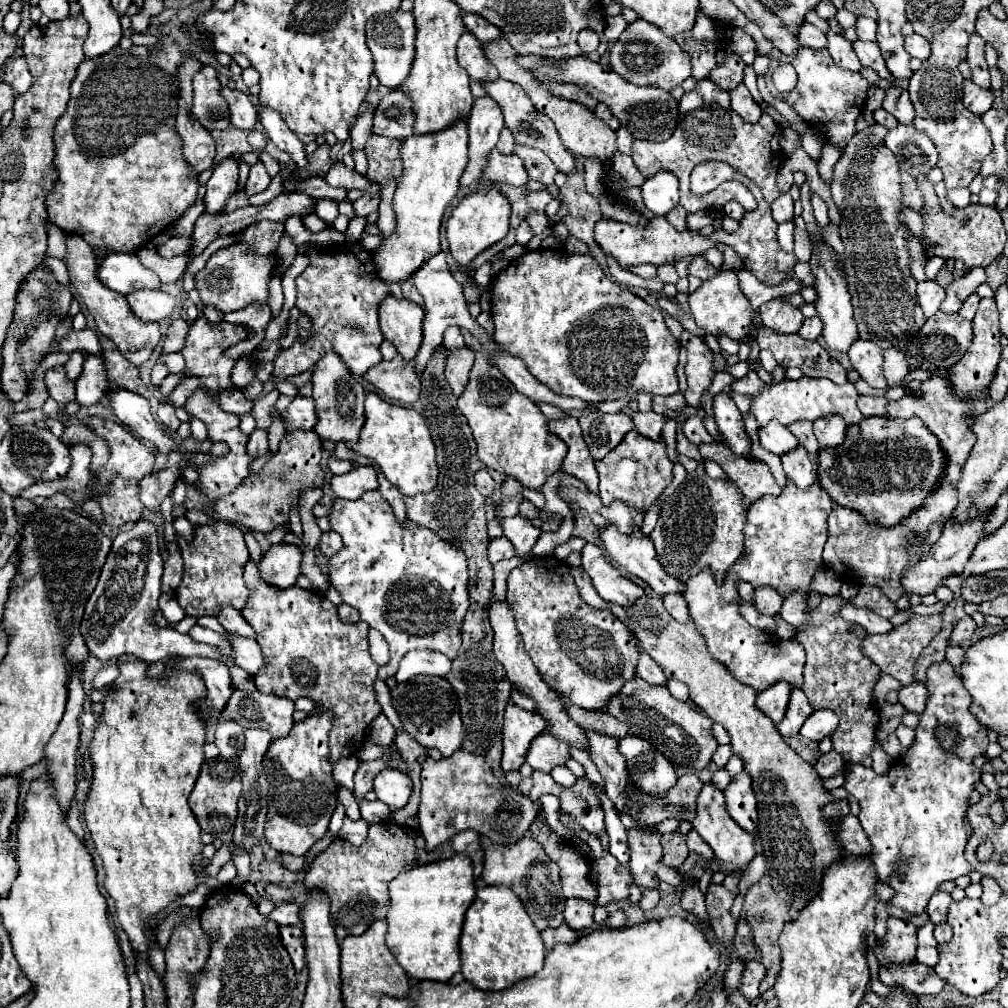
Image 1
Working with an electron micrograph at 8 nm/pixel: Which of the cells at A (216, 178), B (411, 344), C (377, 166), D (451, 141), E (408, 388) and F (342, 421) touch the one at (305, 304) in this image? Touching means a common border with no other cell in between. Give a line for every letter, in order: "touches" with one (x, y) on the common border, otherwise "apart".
A: apart
B: touches (378, 316)
C: apart
D: touches (375, 270)
E: touches (370, 367)
F: touches (340, 359)

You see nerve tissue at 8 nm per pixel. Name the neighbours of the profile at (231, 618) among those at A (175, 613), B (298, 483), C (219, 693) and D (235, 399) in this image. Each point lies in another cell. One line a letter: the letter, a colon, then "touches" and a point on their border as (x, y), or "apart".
A: apart
B: apart
C: apart
D: apart

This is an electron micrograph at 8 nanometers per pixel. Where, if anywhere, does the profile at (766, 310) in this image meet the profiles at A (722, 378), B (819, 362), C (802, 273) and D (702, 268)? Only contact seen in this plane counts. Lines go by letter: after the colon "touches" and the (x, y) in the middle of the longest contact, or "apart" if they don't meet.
A: apart
B: touches (777, 331)
C: apart
D: apart

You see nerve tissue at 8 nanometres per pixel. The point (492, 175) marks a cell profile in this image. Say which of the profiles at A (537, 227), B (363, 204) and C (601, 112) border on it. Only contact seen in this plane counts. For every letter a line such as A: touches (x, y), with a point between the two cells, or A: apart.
A: apart
B: apart
C: apart

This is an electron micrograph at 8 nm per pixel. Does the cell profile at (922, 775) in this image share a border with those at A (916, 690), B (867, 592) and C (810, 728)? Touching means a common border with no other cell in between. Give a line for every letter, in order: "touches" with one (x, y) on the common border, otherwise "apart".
A: touches (925, 699)
B: touches (859, 764)
C: apart

